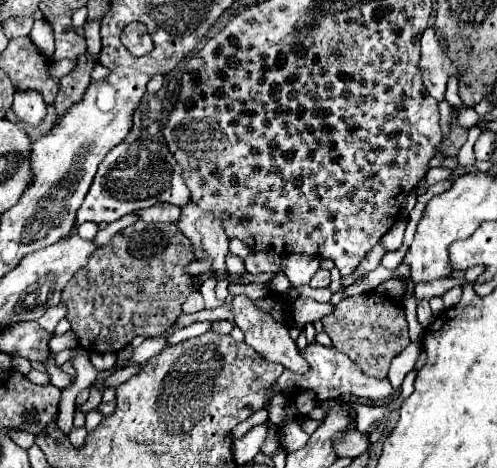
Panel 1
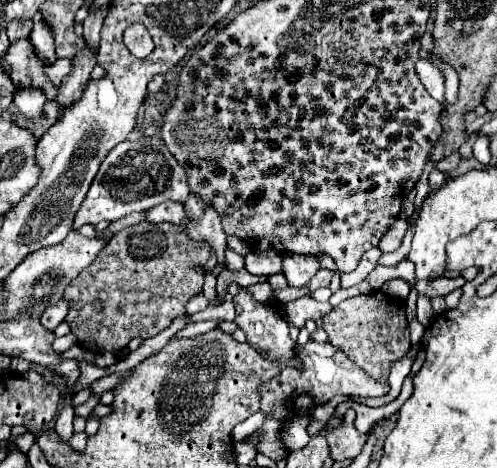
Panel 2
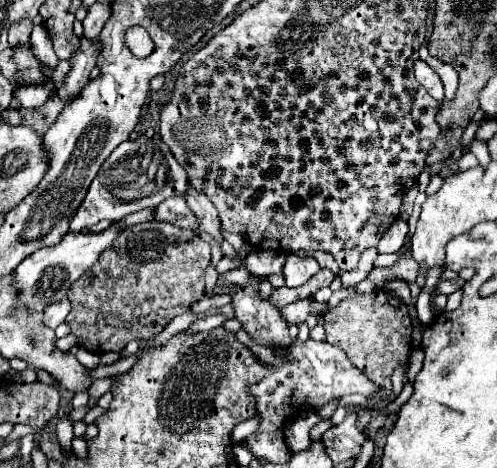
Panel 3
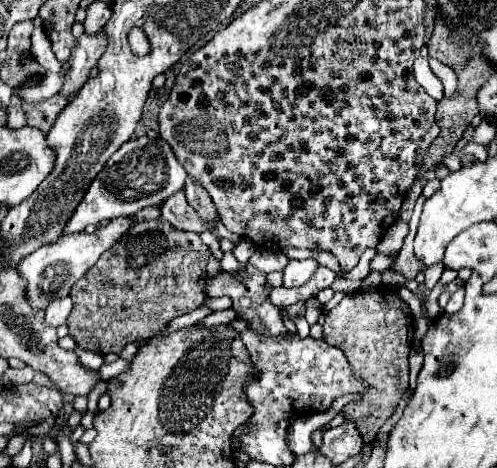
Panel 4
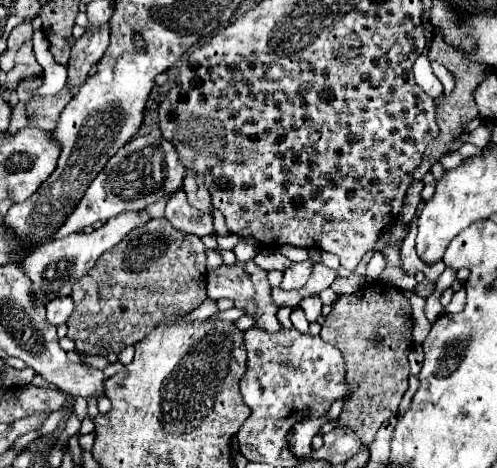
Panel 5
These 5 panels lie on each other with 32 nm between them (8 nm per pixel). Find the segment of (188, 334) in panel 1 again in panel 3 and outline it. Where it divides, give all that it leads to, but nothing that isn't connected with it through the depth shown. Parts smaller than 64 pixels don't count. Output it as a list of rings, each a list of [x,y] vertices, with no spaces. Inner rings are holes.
[[[214,314],[214,316],[208,316],[208,318],[200,318],[200,320],[196,320],[186,332],[202,332],[202,330],[212,330],[212,328],[216,328],[216,326],[220,326],[220,324],[224,324],[228,318],[224,316],[224,314]]]

